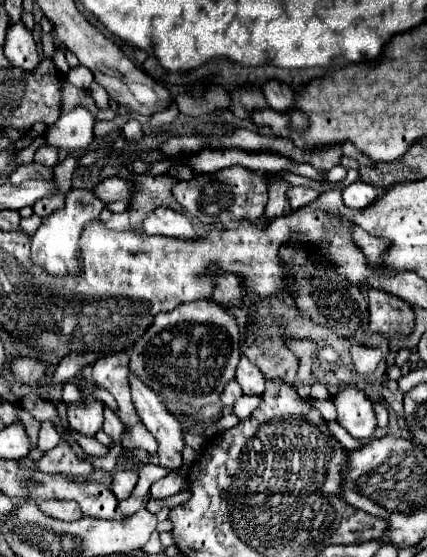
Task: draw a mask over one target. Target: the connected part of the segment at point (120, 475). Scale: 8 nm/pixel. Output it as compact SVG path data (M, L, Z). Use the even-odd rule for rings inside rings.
M121 470L121 472L117 472L113 476L111 490L113 490L117 500L123 500L123 498L127 498L131 494L135 484L137 484L137 472L135 470Z

